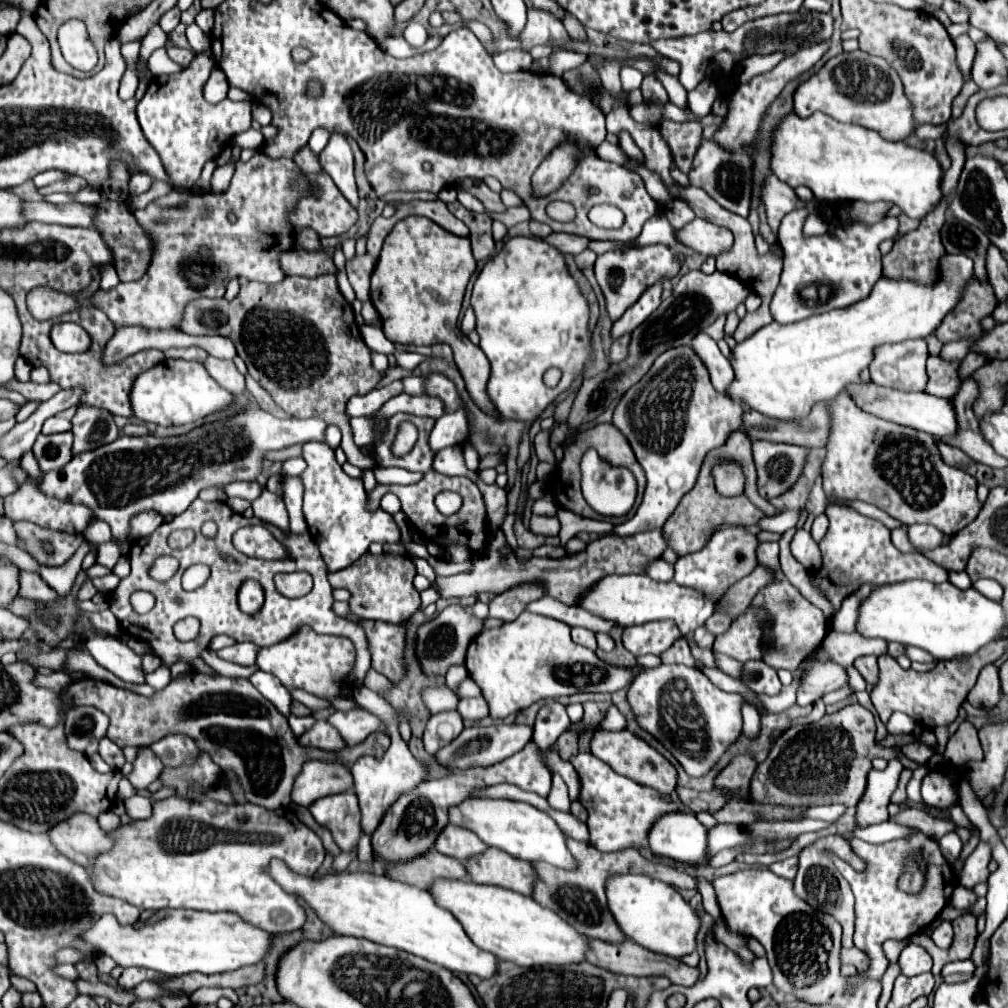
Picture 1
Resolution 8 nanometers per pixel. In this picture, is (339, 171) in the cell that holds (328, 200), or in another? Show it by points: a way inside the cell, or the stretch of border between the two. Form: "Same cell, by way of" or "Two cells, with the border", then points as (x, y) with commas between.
Two cells, with the border (323, 171), (330, 175), (330, 178), (332, 178), (338, 190), (344, 195), (344, 198), (352, 206), (357, 207)

